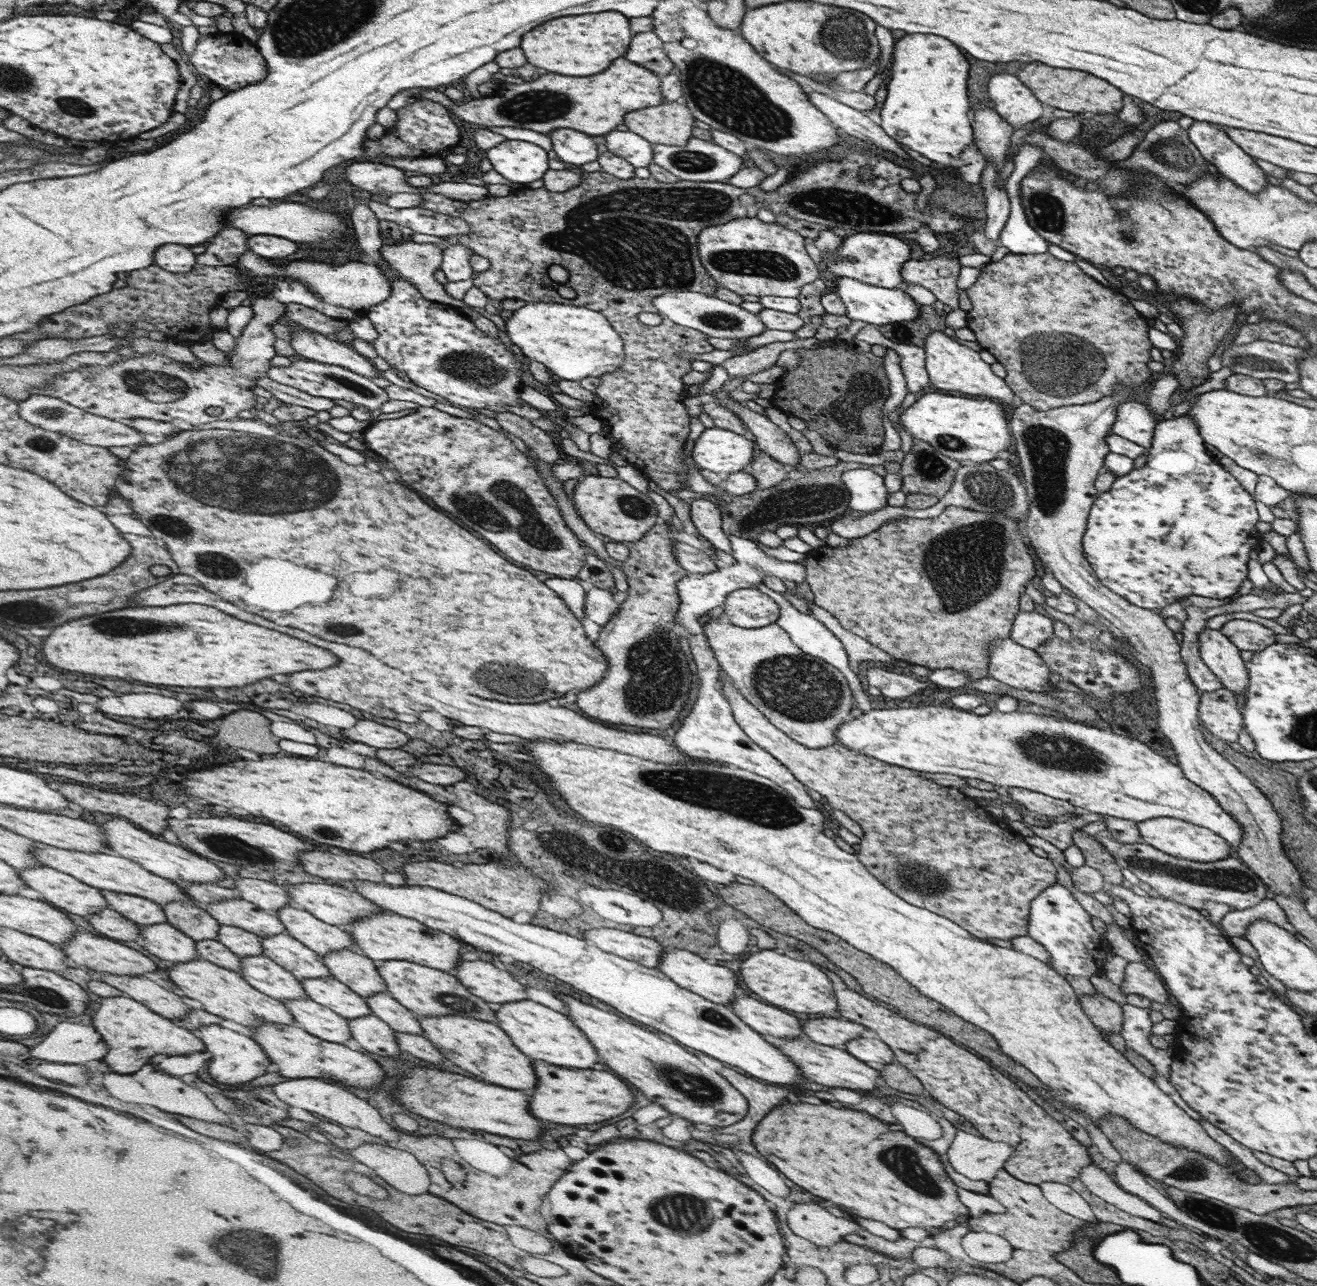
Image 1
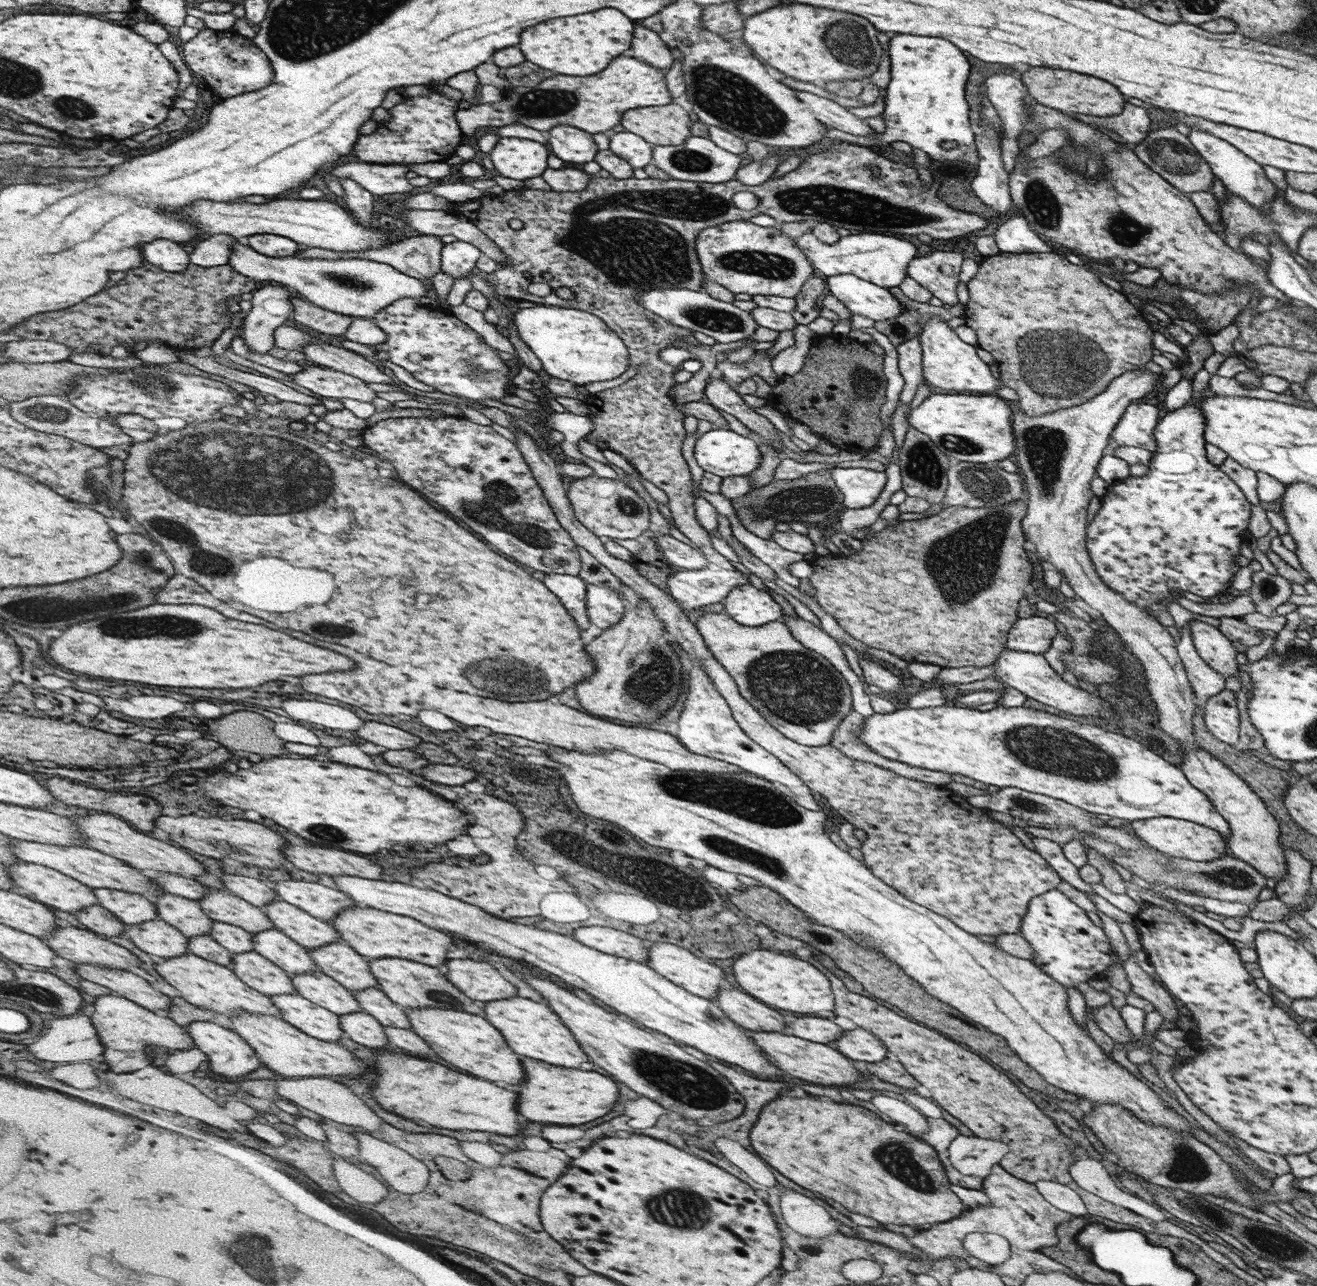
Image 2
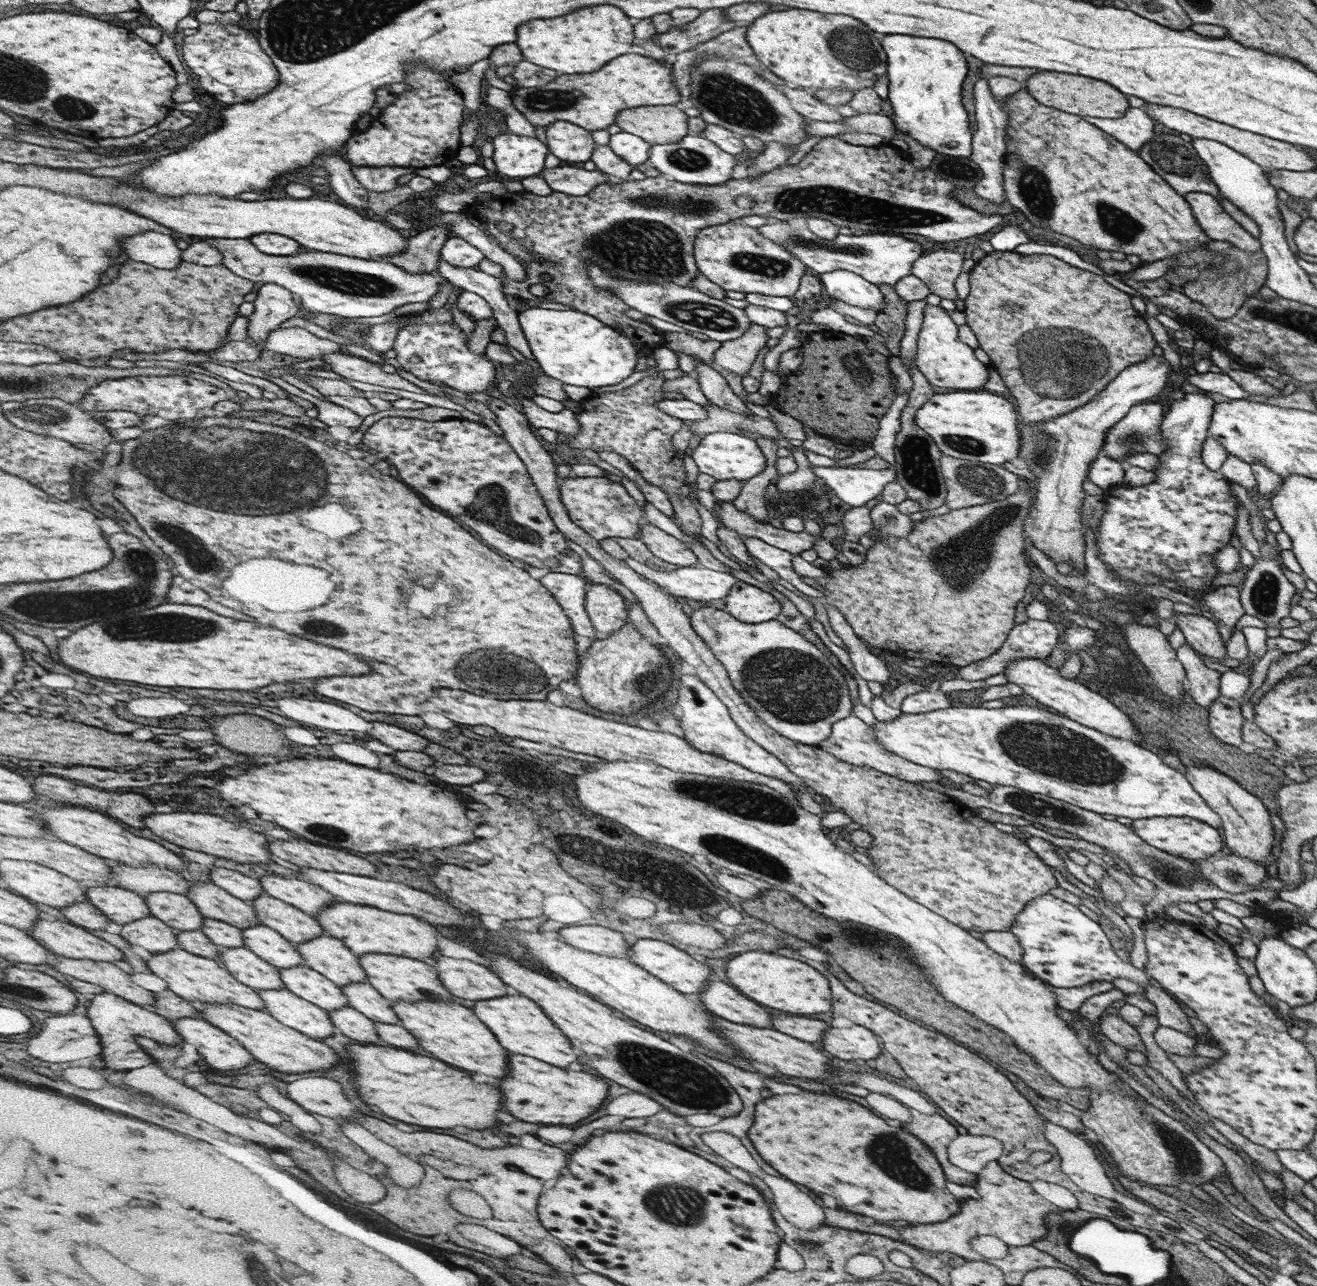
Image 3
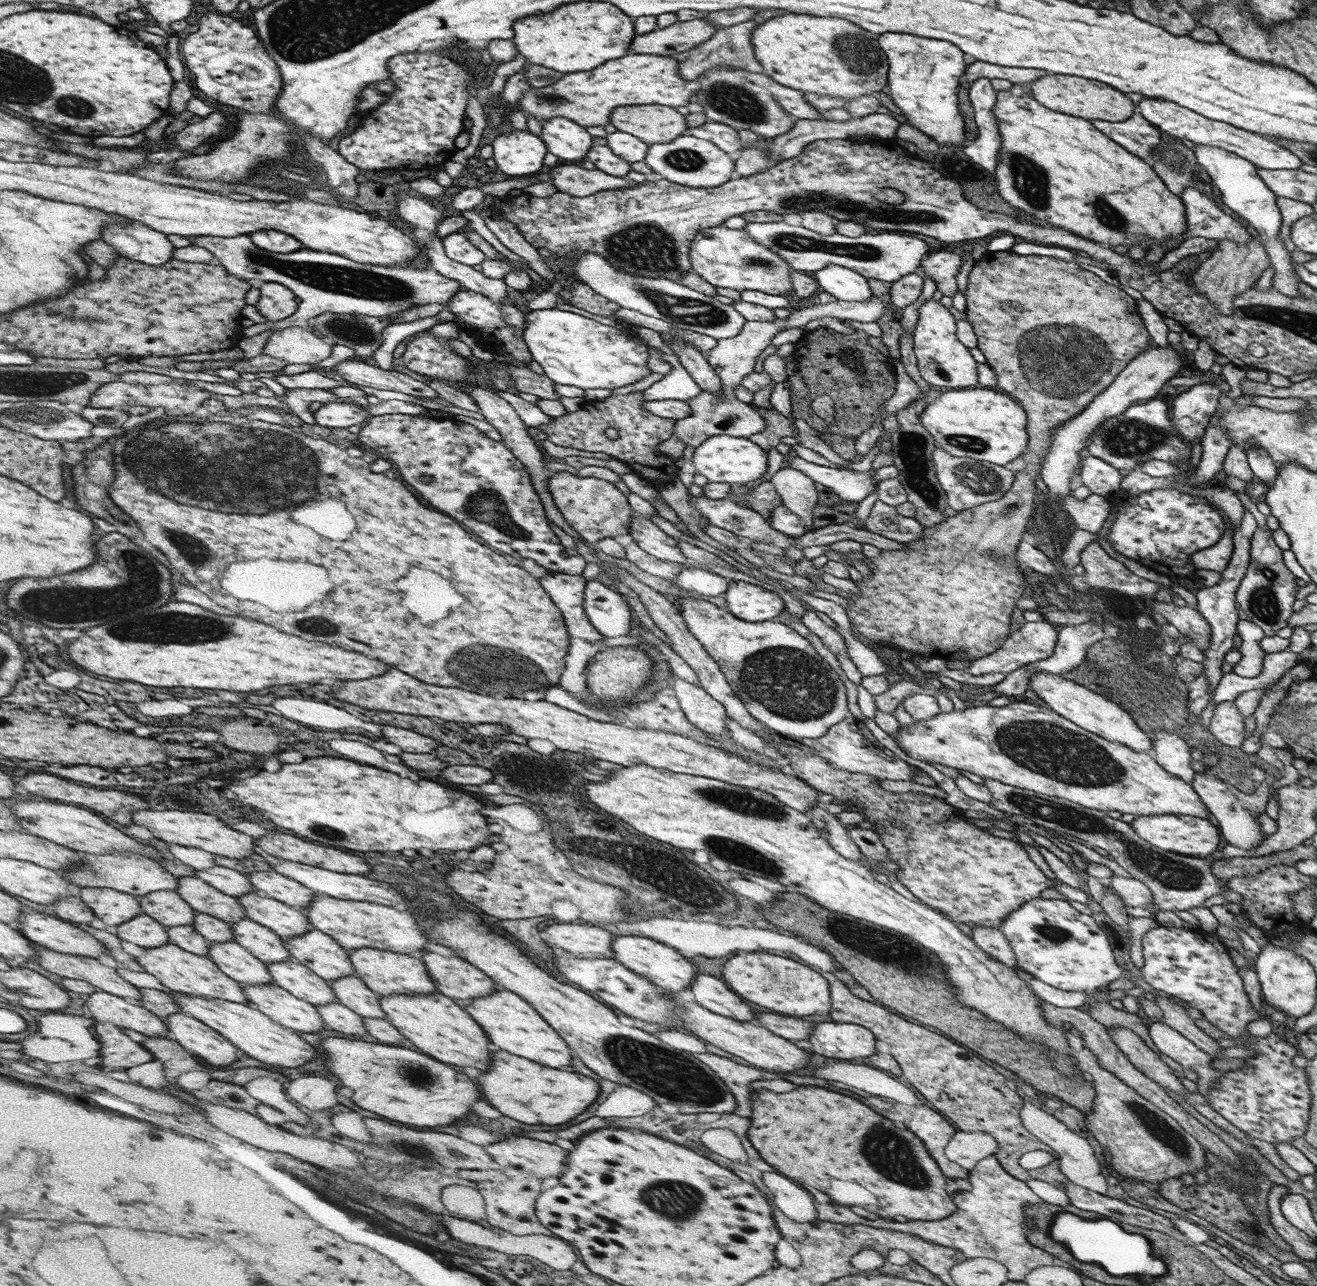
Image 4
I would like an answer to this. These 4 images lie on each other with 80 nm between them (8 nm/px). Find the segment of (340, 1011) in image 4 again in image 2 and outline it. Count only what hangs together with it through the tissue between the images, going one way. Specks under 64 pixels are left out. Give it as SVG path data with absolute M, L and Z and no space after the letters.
M364 1011L339 1015L339 1023L346 1037L358 1044L371 1049L393 1049L384 1034L384 1025Z

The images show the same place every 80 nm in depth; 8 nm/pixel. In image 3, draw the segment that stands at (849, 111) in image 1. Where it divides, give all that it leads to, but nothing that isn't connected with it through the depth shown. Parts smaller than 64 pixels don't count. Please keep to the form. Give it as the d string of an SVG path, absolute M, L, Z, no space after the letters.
M780 84L779 86L776 85L776 87L779 87L779 90L787 95L791 105L800 114L807 116L811 121L838 122L838 124L842 124L846 120L846 117L842 117L838 113L836 106L820 102L809 90L792 88L788 84Z

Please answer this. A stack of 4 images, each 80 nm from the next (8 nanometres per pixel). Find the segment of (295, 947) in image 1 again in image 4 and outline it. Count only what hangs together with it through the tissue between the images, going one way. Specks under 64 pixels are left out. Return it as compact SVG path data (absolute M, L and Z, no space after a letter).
M248 918L230 925L234 941L266 964L293 959L287 948L284 947L283 938L267 926L262 926Z

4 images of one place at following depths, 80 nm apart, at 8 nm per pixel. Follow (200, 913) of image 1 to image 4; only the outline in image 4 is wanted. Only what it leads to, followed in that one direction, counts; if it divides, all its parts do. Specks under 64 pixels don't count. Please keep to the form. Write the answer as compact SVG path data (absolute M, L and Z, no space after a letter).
M156 890L139 896L144 914L166 927L192 925L193 908L175 890Z

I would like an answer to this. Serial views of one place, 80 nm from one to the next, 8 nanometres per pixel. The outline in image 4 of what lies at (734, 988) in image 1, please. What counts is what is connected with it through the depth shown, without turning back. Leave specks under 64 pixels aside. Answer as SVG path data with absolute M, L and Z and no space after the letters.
M639 934L615 936L612 942L613 958L630 971L654 982L668 992L680 992L691 985L694 977L700 973L689 959L680 955L676 950L654 940L640 937Z

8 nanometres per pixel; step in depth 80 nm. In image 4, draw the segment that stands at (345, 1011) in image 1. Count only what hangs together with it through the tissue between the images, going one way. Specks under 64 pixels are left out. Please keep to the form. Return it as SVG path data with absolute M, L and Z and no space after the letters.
M294 959L277 963L267 963L274 985L291 991L296 998L307 1000L314 1006L340 1003L335 991L331 989L330 982L320 978L310 968Z

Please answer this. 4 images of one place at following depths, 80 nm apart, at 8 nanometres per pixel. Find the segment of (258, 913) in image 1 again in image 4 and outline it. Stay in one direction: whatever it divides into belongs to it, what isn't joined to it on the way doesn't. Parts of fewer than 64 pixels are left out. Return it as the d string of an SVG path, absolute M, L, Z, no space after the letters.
M196 876L178 877L177 893L196 913L206 913L228 924L247 918L236 897L224 894Z

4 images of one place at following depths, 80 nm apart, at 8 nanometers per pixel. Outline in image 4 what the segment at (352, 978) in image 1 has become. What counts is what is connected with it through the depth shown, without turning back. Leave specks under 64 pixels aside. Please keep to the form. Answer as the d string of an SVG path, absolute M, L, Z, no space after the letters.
M310 929L296 938L283 938L284 947L292 958L310 968L328 982L355 975L354 967L345 950L332 936Z

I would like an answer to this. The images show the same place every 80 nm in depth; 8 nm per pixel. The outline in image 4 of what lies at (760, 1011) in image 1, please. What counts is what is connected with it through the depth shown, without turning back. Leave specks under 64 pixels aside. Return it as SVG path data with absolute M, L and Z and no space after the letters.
M698 973L689 989L694 993L696 1003L716 1014L750 1023L755 1020L755 1014L758 1013L752 1010L739 994L732 989L728 990L726 984L716 980L714 976Z

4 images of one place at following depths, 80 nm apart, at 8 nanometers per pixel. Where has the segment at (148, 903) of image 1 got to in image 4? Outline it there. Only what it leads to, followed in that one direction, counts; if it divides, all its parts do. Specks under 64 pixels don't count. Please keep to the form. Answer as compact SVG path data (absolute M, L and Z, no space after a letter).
M81 888L80 896L94 909L97 918L110 926L130 922L144 912L138 896L114 888Z

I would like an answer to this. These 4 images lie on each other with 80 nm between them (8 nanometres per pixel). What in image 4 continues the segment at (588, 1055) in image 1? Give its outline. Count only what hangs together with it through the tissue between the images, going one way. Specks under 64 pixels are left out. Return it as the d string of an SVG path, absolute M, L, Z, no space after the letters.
M498 989L496 994L468 1000L470 1004L464 1004L464 1000L459 1002L464 1010L468 1010L468 1014L472 1014L472 1018L476 1018L476 1022L480 1022L480 1026L484 1026L484 1030L488 1030L488 1038L492 1038L492 1044L496 1044L500 1050L520 1054L522 1058L532 1058L532 1062L540 1062L542 1066L560 1068L570 1064L571 1047L566 1046L567 1042L563 1037L556 1034L557 1030L552 1030L544 1022L543 1015L538 1014L526 1000L516 996L514 992Z

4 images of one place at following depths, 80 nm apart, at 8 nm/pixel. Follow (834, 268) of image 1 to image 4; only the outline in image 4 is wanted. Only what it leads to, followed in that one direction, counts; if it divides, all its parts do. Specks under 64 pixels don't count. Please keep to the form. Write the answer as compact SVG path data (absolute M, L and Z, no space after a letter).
M785 221L751 222L746 223L742 229L756 242L784 258L794 271L818 271L828 264L836 264L858 271L866 278L891 283L916 272L920 263L932 251L924 240L902 232L869 232L856 238L838 233L828 236L802 225L788 225Z

